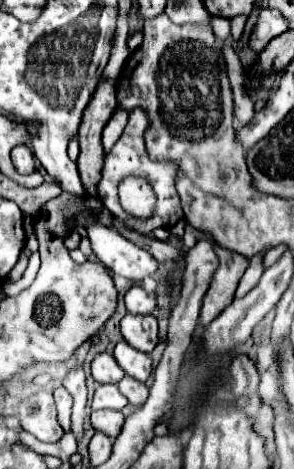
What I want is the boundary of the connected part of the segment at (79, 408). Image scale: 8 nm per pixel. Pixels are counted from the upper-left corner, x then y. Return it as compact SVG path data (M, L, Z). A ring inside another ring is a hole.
M81 367L77 371L71 371L65 379L63 379L63 387L73 395L73 415L71 415L71 431L75 433L77 441L83 439L85 429L83 429L83 421L85 421L85 405L87 405L87 387L85 387L85 373L81 371Z

